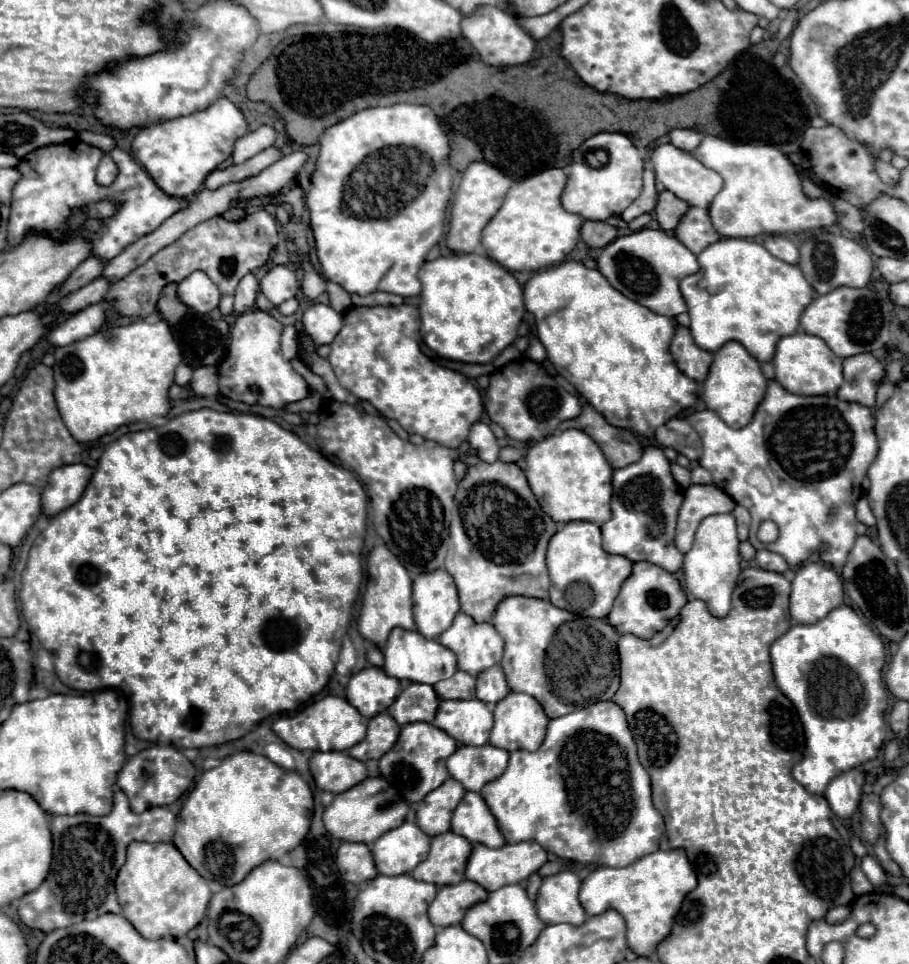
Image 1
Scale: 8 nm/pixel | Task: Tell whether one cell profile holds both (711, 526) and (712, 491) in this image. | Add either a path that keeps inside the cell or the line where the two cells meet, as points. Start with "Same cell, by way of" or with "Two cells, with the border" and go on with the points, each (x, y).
Two cells, with the border (685, 554), (692, 548), (693, 540), (696, 531), (698, 530), (698, 525), (700, 525), (702, 519), (705, 519), (710, 515), (732, 512)

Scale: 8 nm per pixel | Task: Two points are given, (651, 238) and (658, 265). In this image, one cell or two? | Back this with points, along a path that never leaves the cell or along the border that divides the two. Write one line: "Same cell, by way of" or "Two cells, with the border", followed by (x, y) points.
Same cell, by way of (661, 250)

